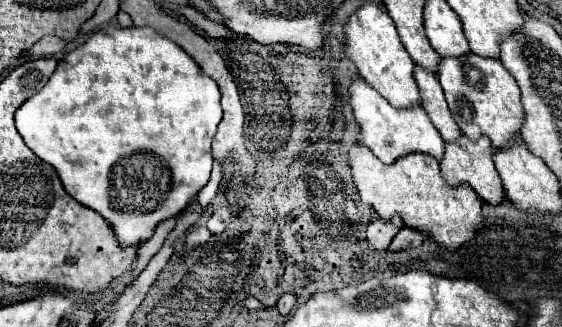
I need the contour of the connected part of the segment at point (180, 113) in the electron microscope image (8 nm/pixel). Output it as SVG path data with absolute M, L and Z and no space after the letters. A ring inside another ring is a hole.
M128 27L128 29L114 29L112 33L94 33L84 45L70 51L60 63L54 75L48 79L48 83L40 89L38 95L30 97L22 107L16 111L16 129L24 143L46 163L50 163L56 173L60 175L60 181L68 195L72 195L78 203L94 209L100 213L118 237L118 243L122 247L142 245L152 235L158 223L182 213L186 205L198 195L198 191L208 183L210 171L212 171L212 155L210 155L210 143L218 129L218 123L222 119L222 107L220 107L220 91L214 79L202 73L202 69L188 57L186 51L182 51L174 41L166 39L164 35L156 33L150 27Z

